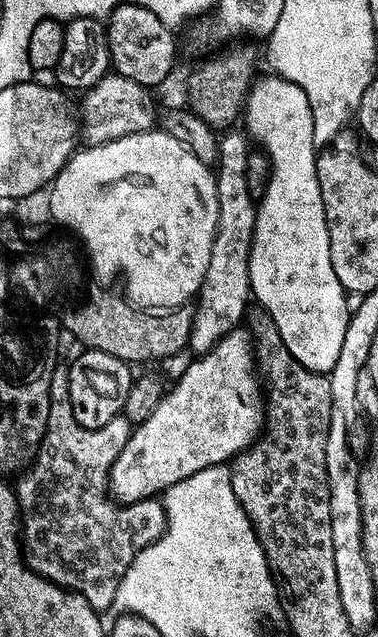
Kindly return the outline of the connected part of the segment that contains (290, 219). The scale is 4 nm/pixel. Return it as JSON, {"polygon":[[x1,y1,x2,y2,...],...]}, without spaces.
{"polygon":[[268,76,254,80,243,106,244,132,257,140,269,157,269,182,257,207,249,256,249,288,256,304,258,301,272,317,293,358,304,369,327,375,343,348,351,301,331,267,331,243,317,178,319,149,313,144,309,100,295,83]]}

